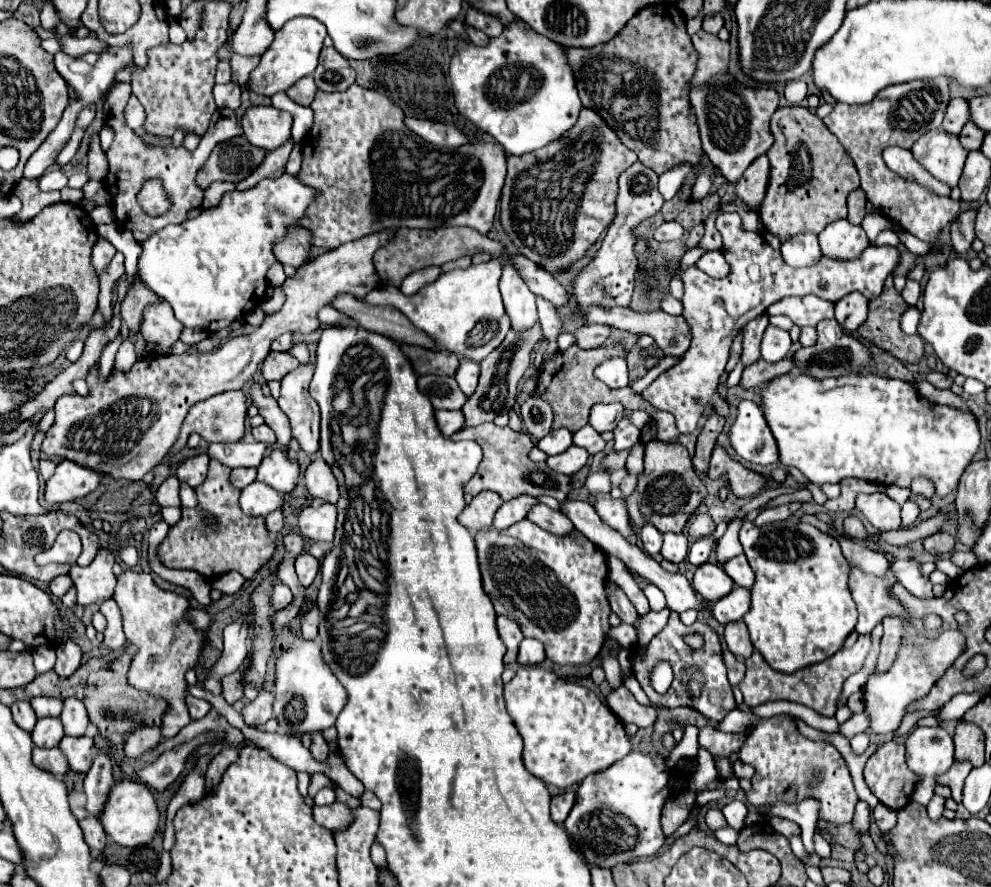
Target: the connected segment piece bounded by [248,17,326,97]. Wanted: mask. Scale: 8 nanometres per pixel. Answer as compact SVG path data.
M296 17L296 19L288 21L280 31L276 31L274 43L262 55L260 65L250 73L250 81L248 81L250 91L272 97L272 95L292 87L298 79L312 75L318 65L324 37L326 37L326 27L312 17Z

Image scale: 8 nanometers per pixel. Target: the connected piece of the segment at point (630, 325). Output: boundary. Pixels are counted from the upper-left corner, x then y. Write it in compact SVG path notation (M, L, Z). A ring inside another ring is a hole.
M590 307L586 315L586 321L588 323L598 323L598 325L610 325L610 327L616 327L616 329L622 329L622 331L630 331L630 333L636 333L636 335L644 335L648 333L650 337L654 337L656 345L664 351L664 355L676 355L676 357L682 357L686 353L686 349L690 347L690 329L688 329L688 323L684 317L674 317L674 315L668 315L664 311L632 311L630 307L612 307L612 309L604 309L604 307Z

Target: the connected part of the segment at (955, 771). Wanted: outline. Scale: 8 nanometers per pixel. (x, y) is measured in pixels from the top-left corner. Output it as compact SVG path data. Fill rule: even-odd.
M954 761L952 767L946 771L946 775L938 777L940 785L948 785L952 789L954 799L958 803L962 803L962 785L964 785L964 779L970 773L970 769L972 769L972 763L968 763L968 761Z

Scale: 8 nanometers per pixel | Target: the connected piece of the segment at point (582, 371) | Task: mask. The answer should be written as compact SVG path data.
M620 343L612 345L612 347L598 347L598 349L590 349L590 351L584 351L576 345L572 345L568 351L558 351L550 361L542 363L538 367L538 381L536 381L536 391L534 395L546 399L556 417L554 417L554 425L552 430L568 429L568 431L578 431L582 429L586 423L588 423L588 415L590 415L590 409L592 405L596 403L622 403L626 409L640 409L640 411L646 411L652 419L656 419L658 423L658 439L670 443L670 441L676 441L680 431L676 431L676 421L672 419L672 415L664 413L664 411L656 411L656 407L652 407L646 399L642 399L640 393L634 393L630 387L626 389L610 389L606 387L604 383L600 383L596 377L594 377L594 369L604 361L604 359L612 359L612 357L626 357L624 349Z

